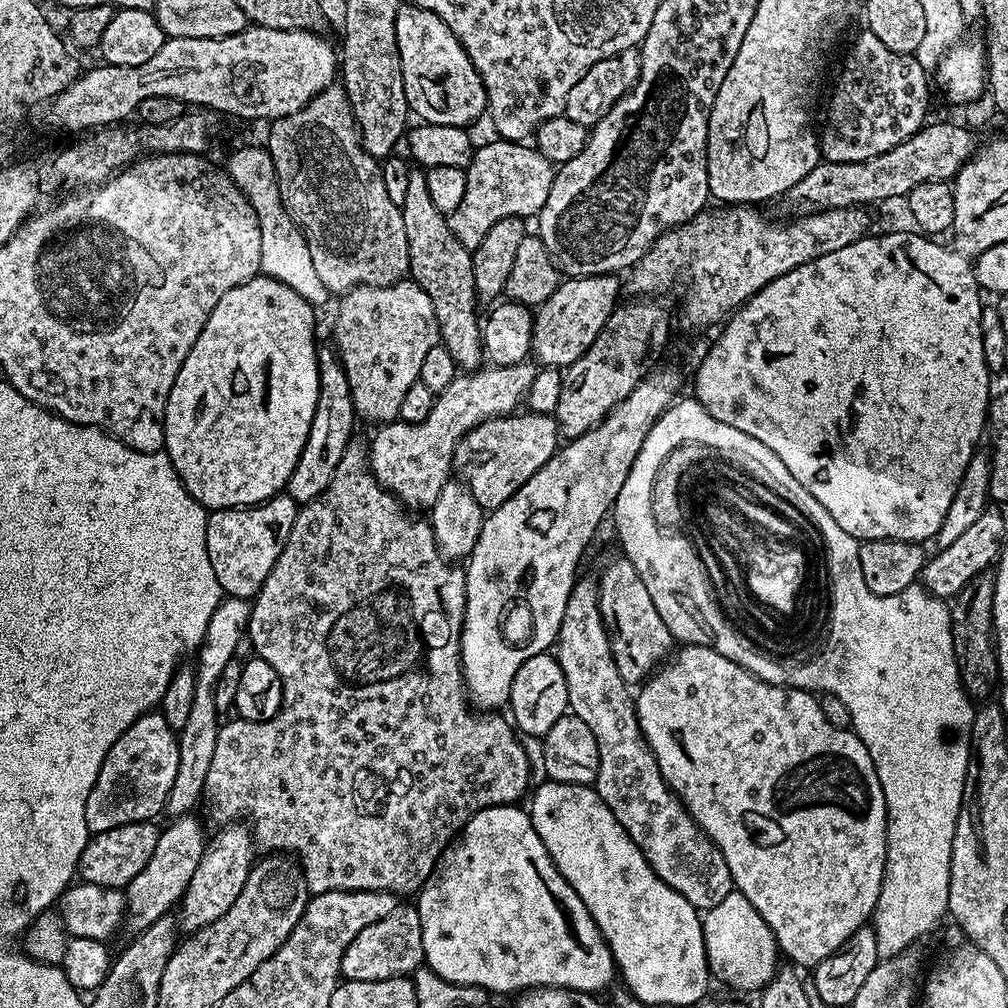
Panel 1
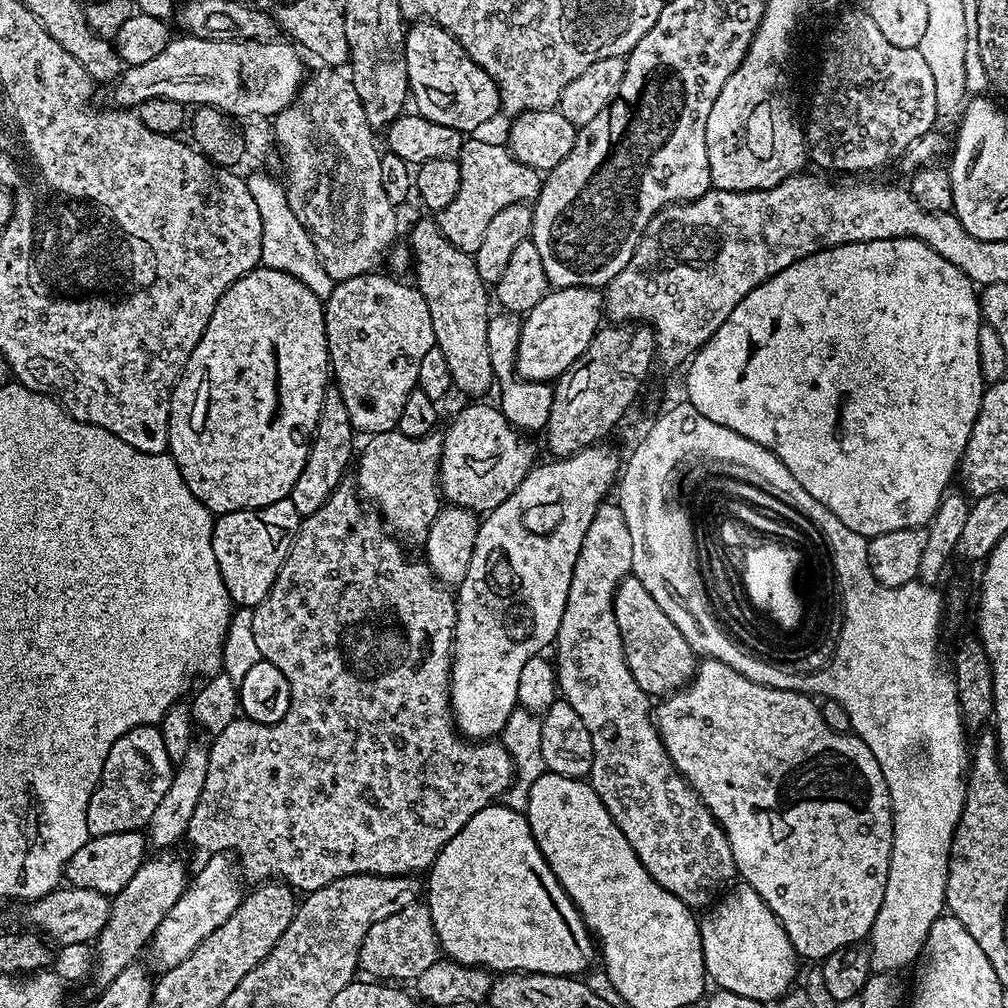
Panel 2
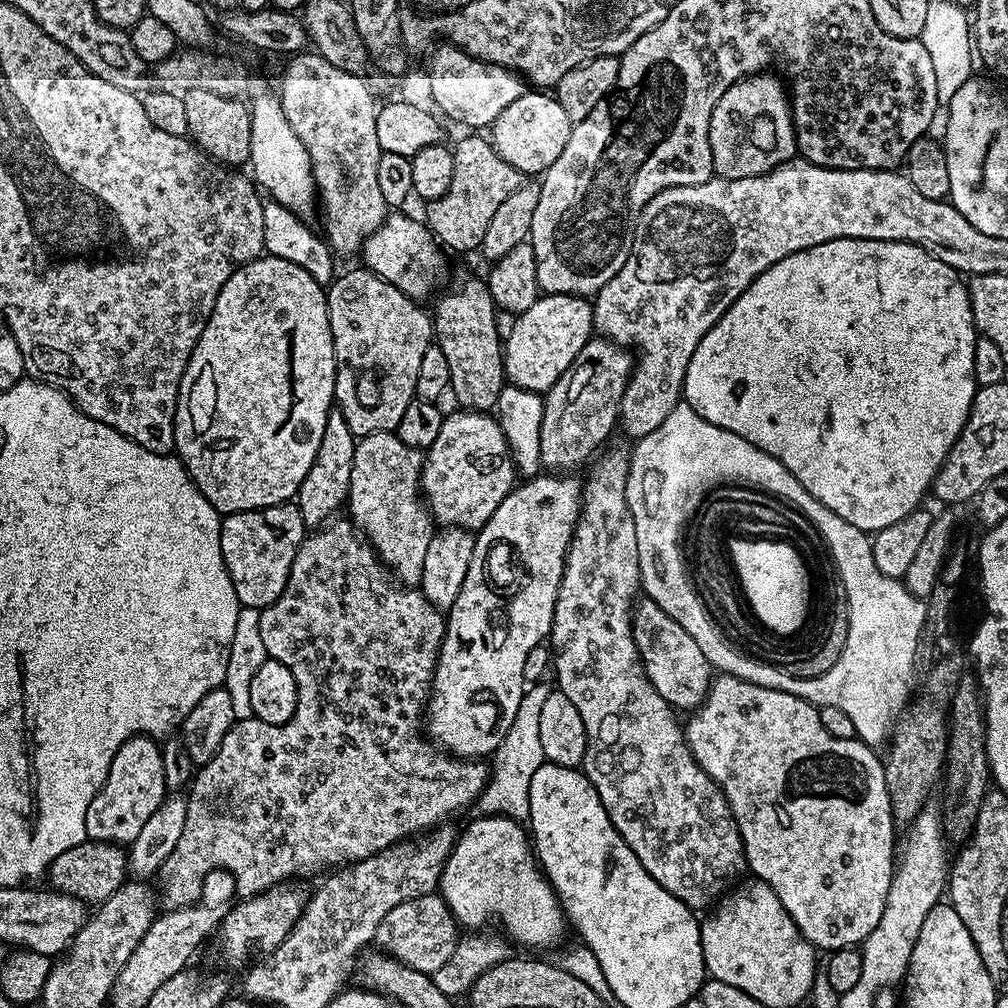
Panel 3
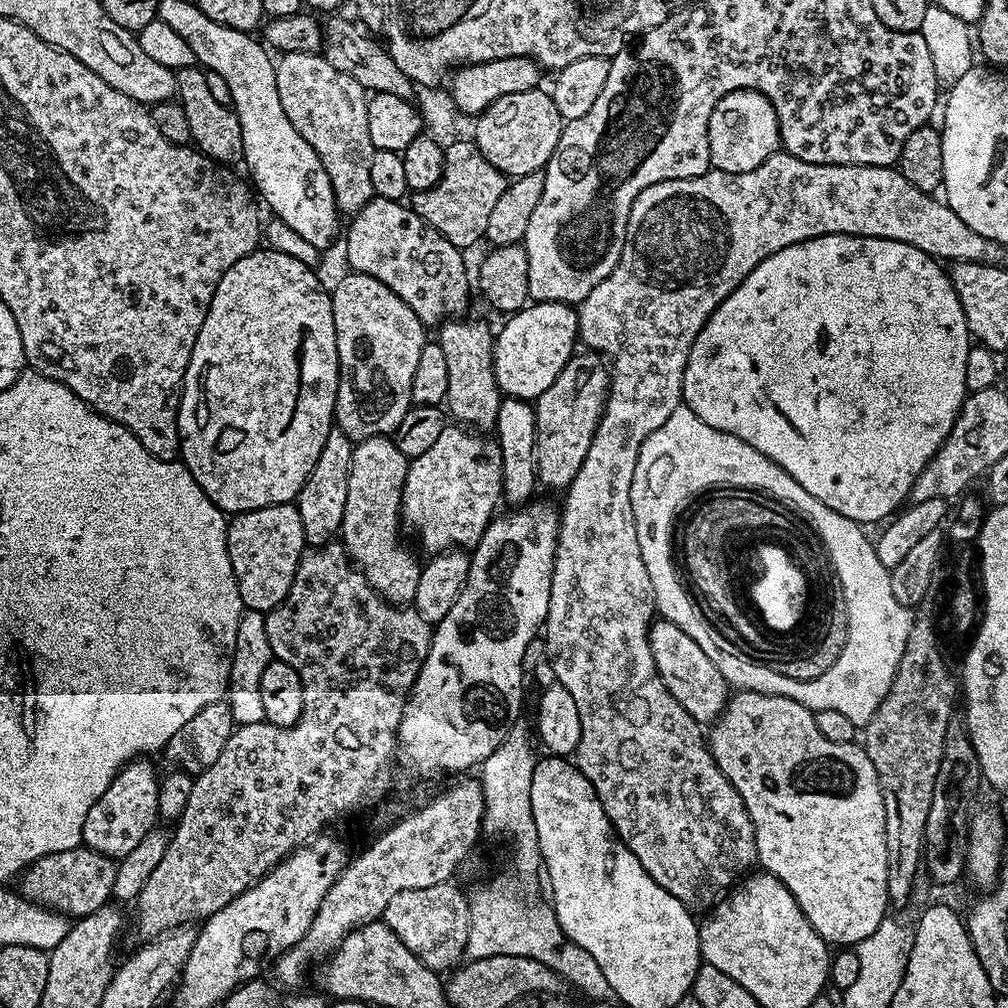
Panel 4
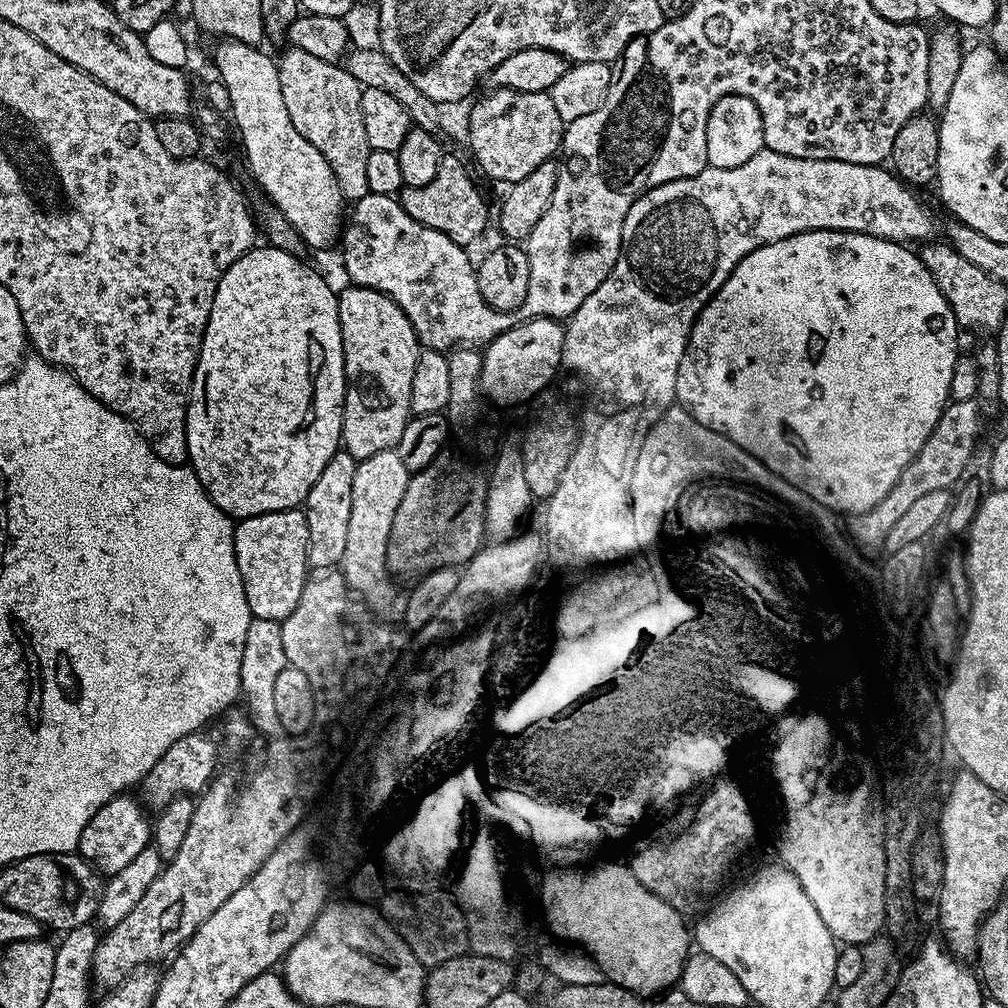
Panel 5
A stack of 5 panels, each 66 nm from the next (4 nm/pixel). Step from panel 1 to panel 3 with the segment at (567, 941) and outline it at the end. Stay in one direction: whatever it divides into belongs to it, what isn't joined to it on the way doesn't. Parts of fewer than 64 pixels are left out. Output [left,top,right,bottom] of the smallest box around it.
[438,815,566,948]

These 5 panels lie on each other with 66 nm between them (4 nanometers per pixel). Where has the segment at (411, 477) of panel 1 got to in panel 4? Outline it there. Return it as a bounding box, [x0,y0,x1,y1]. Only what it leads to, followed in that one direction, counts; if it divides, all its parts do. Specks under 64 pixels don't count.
[339,436,422,606]

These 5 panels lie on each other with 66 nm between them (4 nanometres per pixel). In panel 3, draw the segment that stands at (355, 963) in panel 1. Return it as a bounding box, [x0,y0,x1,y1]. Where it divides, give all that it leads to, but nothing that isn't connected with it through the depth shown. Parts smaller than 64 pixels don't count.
[374,893,460,975]

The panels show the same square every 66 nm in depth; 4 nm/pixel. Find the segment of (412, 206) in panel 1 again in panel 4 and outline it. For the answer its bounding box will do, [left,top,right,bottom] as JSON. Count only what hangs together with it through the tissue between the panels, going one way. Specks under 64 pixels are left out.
[438,318,502,434]

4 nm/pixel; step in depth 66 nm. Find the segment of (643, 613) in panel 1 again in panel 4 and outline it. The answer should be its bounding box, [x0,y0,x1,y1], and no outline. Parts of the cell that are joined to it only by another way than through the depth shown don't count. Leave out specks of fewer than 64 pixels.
[648,618,729,717]

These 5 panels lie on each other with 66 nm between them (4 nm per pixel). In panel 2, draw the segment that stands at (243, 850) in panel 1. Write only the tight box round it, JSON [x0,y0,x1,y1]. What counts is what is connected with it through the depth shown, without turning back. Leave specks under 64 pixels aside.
[150,854,242,970]

